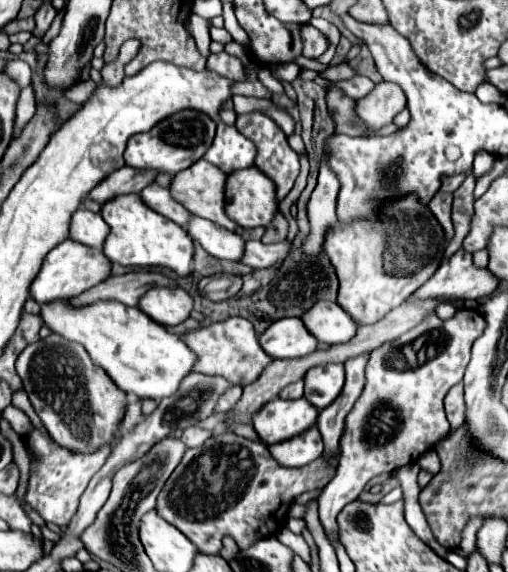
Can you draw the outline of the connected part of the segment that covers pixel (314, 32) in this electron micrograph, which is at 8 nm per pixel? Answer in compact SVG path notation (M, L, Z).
M312 25L302 27L302 39L304 39L304 57L318 59L328 49L326 37Z

